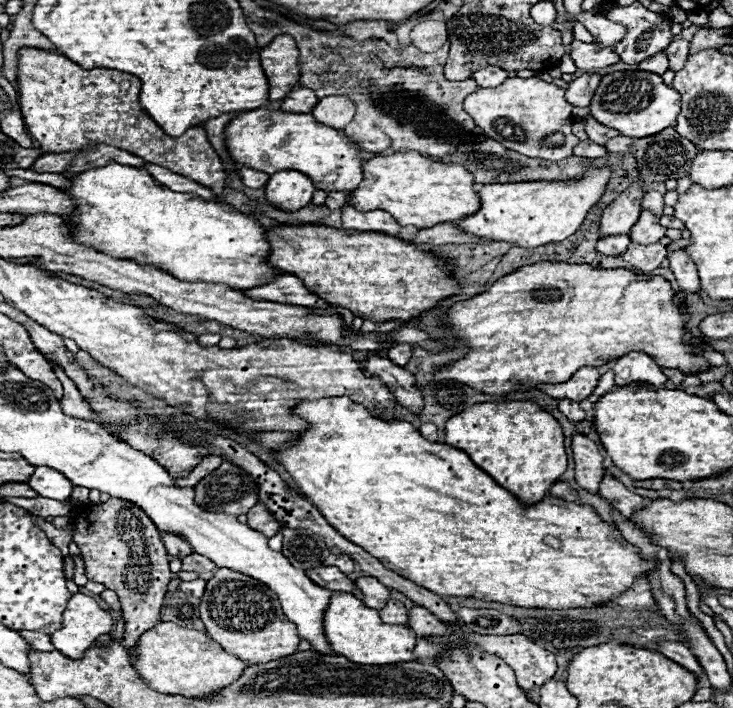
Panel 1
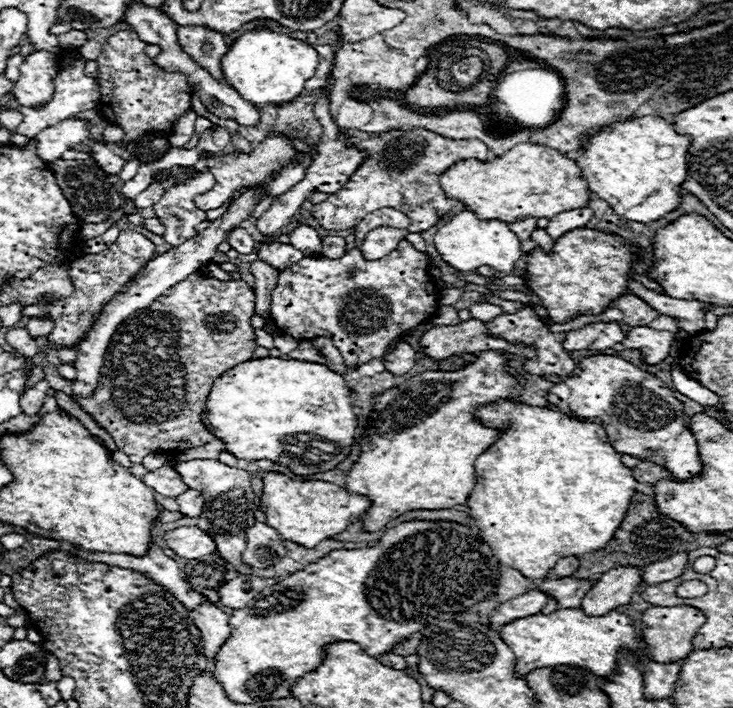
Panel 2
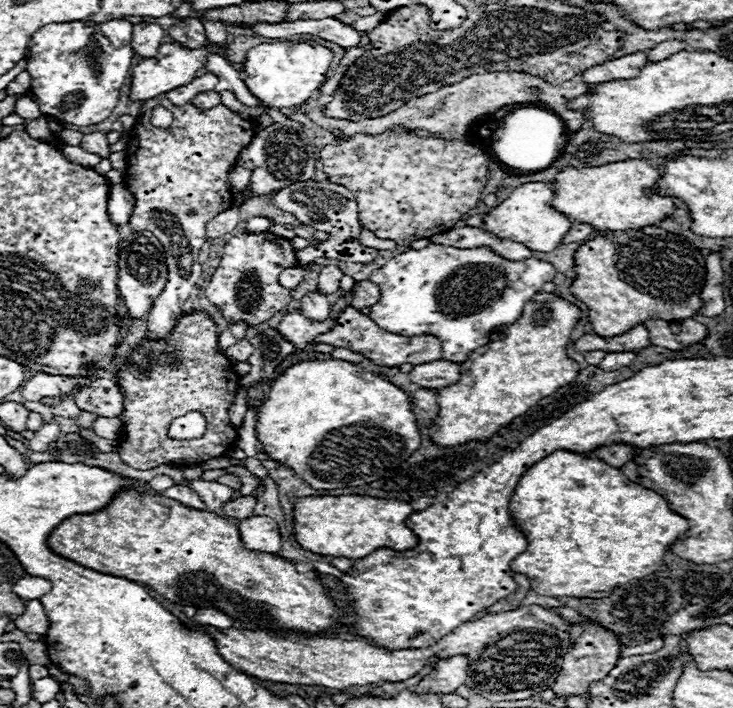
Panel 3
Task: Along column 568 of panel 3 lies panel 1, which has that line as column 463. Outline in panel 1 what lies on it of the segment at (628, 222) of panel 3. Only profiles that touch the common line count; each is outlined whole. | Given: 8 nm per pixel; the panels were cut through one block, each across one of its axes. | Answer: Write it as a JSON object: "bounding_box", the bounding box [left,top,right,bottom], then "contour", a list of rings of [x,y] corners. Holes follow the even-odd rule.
{"bounding_box":[350,150,480,228],"contour":[[[410,150],[410,152],[396,152],[390,156],[374,156],[370,160],[364,160],[362,172],[364,172],[364,182],[360,182],[360,186],[352,192],[350,204],[356,206],[358,210],[386,210],[400,226],[432,228],[444,222],[458,222],[460,218],[476,214],[476,210],[480,210],[480,196],[474,190],[474,178],[464,166],[458,164],[434,162],[432,158],[426,158]]]}

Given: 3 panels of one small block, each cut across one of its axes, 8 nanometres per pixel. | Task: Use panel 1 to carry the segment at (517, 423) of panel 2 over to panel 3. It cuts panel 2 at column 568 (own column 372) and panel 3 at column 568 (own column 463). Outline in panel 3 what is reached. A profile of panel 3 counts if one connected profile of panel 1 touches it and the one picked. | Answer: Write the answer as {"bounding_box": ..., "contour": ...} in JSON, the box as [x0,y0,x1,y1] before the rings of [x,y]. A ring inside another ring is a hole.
{"bounding_box":[510,450,688,598],"contour":[[[556,450],[550,456],[546,456],[544,460],[536,462],[530,470],[524,472],[524,476],[520,478],[520,482],[516,486],[516,492],[514,492],[512,500],[510,500],[510,516],[514,518],[514,524],[522,530],[522,534],[528,540],[528,548],[510,562],[510,568],[514,572],[518,572],[518,574],[528,576],[532,590],[536,594],[542,594],[542,596],[576,596],[576,598],[588,598],[588,596],[596,596],[592,592],[610,594],[614,588],[624,586],[626,582],[630,582],[634,578],[644,578],[644,576],[656,572],[662,566],[662,558],[664,558],[666,548],[676,538],[680,538],[680,534],[684,534],[684,530],[688,530],[688,520],[684,520],[680,514],[672,512],[670,506],[668,506],[668,502],[660,494],[656,494],[654,490],[648,490],[648,488],[644,488],[644,486],[628,480],[618,468],[608,466],[604,460],[600,460],[596,456],[586,456],[586,454],[578,454],[578,452],[568,452],[568,450]]]}

